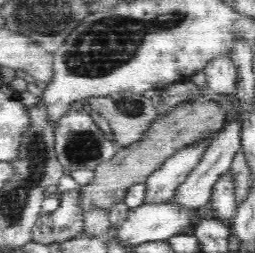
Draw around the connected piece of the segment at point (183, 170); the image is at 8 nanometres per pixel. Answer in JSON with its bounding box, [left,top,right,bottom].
[144,139,209,205]

